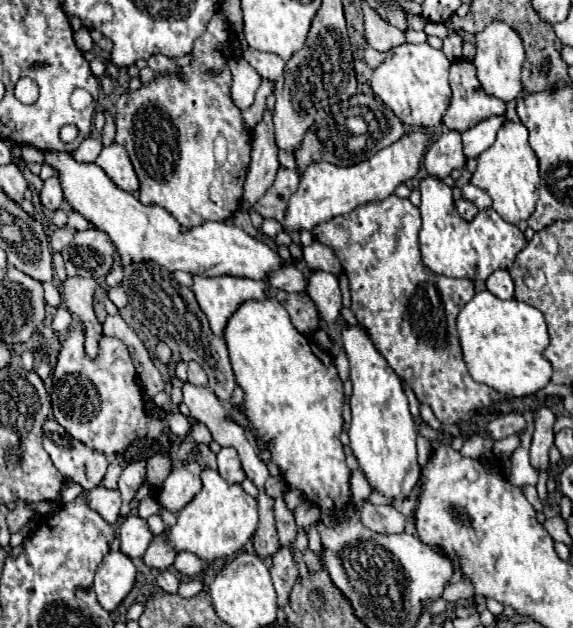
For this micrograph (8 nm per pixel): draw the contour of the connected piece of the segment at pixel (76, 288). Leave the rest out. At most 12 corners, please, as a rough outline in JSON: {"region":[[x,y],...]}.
{"region":[[68,277],[62,297],[88,331],[86,353],[96,357],[102,325],[92,297],[96,279]]}

